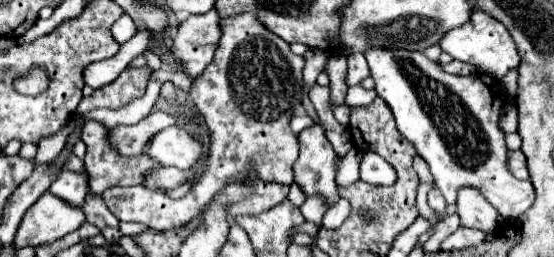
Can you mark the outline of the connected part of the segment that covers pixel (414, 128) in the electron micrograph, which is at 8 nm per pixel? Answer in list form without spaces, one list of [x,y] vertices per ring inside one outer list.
[[[372,46],[364,52],[368,66],[372,70],[372,78],[376,82],[378,96],[390,106],[396,126],[400,134],[412,142],[418,156],[424,158],[424,162],[430,166],[430,172],[434,176],[436,188],[442,192],[448,204],[456,204],[456,190],[462,186],[474,186],[482,190],[482,194],[490,200],[490,204],[500,212],[506,220],[520,218],[532,204],[534,204],[534,186],[530,180],[518,180],[506,170],[506,144],[504,144],[504,132],[498,126],[500,112],[492,108],[494,94],[490,78],[482,74],[472,76],[454,76],[440,68],[438,62],[430,60],[422,52],[414,50],[394,50],[394,48],[382,48]]]

